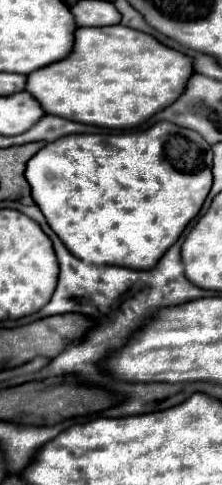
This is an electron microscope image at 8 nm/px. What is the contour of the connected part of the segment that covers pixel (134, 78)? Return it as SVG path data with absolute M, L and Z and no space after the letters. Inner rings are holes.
M115 24L107 28L79 28L73 54L39 72L31 72L27 90L41 102L47 114L93 126L131 128L171 106L183 94L191 72L195 72L193 58L163 46L151 34Z

